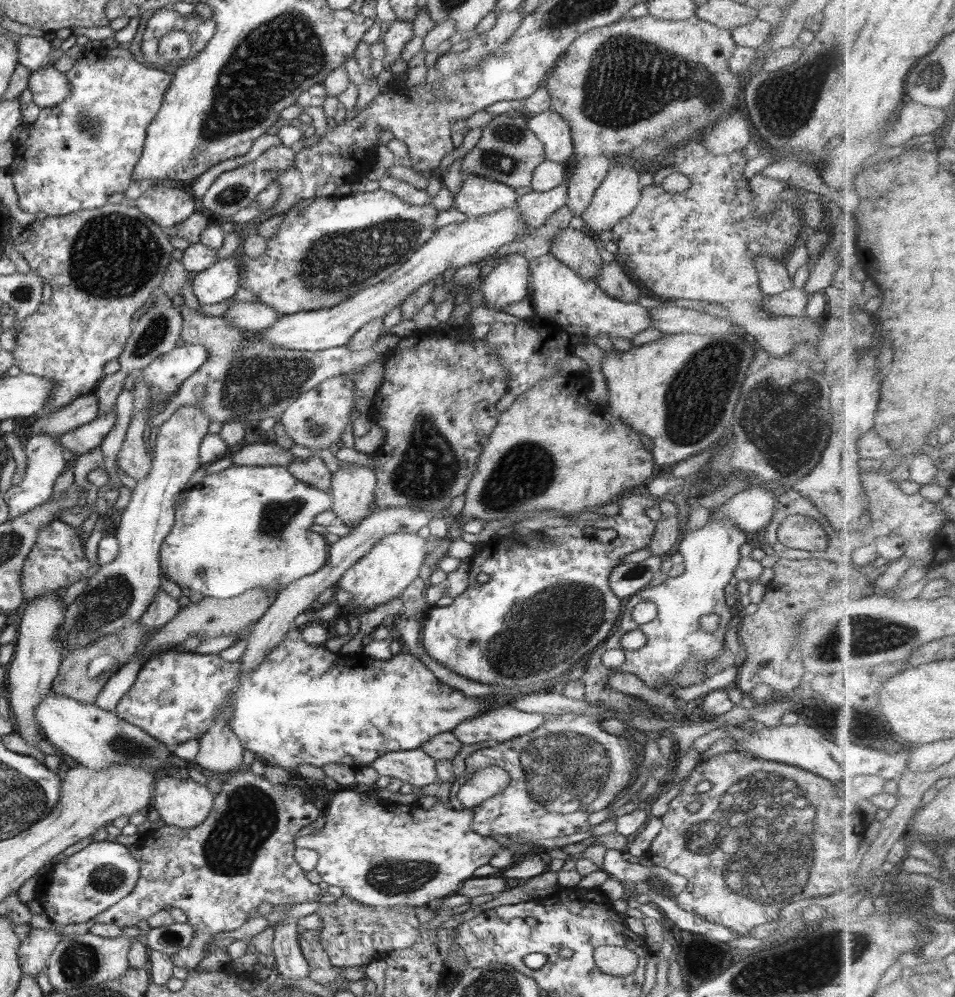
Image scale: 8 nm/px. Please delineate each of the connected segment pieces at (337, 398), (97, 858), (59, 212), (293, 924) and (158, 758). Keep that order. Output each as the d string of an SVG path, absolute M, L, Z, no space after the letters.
M342 375L324 379L318 386L301 394L292 405L287 406L279 417L279 423L284 425L288 436L295 444L316 450L317 454L325 448L335 449L348 424L350 410L355 406L354 394L359 398L359 393L354 389L355 382Z
M112 840L92 841L86 848L66 857L37 880L35 898L43 908L43 916L48 916L54 925L69 925L87 923L101 912L108 910L113 904L128 896L140 876L140 863L128 849L128 845L113 842Z
M127 44L119 45L117 48L112 48L112 50L105 47L94 49L88 47L84 53L85 55L80 58L80 60L76 60L76 63L74 63L74 66L72 66L70 70L66 70L66 72L63 73L71 87L70 96L60 104L51 105L50 108L41 108L36 121L27 126L28 140L23 144L14 142L14 162L8 167L8 170L11 173L13 185L18 195L19 207L24 210L25 213L38 214L40 216L45 215L48 217L66 216L79 210L100 208L107 203L108 196L116 194L116 192L124 192L132 182L133 170L142 155L148 125L154 120L156 114L158 114L162 106L162 98L171 84L172 75L162 70L162 68L148 67L145 63L137 62L134 56L130 54Z
M302 902L302 904L290 905L292 907L281 920L284 922L276 927L273 934L273 956L276 960L274 976L280 975L284 979L302 980L309 977L310 968L300 948L298 918L314 914L324 907L324 904Z
M53 690L35 708L35 719L44 739L71 756L78 765L92 771L104 771L110 764L132 764L161 777L177 761L171 747L131 722L118 718L114 712L102 710L95 703L82 704Z

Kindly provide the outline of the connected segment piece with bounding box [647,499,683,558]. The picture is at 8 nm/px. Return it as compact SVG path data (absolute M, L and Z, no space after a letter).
M667 499L662 500L659 505L663 516L656 523L656 532L654 532L647 549L653 556L664 558L675 551L676 544L681 541L683 532L678 526L678 507L676 504Z

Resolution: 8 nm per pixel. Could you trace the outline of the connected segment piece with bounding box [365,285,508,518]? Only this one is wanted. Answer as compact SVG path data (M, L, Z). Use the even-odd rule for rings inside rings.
M477 285L473 287L466 286L466 289L462 289L460 296L456 296L456 303L454 305L452 316L446 322L440 322L438 326L442 328L454 328L450 330L448 334L444 332L442 336L428 336L428 340L422 340L418 334L415 333L413 338L402 337L397 344L396 349L388 355L384 362L384 376L382 384L378 389L378 392L373 396L371 407L368 411L368 417L377 424L383 434L384 443L375 452L371 454L373 460L372 464L366 464L368 468L373 468L376 473L377 484L374 492L376 507L380 510L384 508L422 508L422 511L436 511L441 517L448 518L447 511L451 506L452 499L457 496L465 494L465 490L468 488L471 476L476 470L476 463L482 450L488 442L489 436L492 434L496 423L498 422L497 416L500 412L496 409L496 403L504 394L508 392L508 383L506 378L505 368L501 365L501 362L497 359L497 352L495 348L485 341L485 338L467 338L467 334L471 331L473 324L467 320L469 312L474 308L471 305L470 296L473 290L477 288Z

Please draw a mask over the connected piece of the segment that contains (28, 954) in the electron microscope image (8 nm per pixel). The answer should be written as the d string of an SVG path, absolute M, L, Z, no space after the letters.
M31 927L19 948L20 962L25 975L36 978L47 969L47 958L54 952L56 945L63 939L55 927L45 930Z

